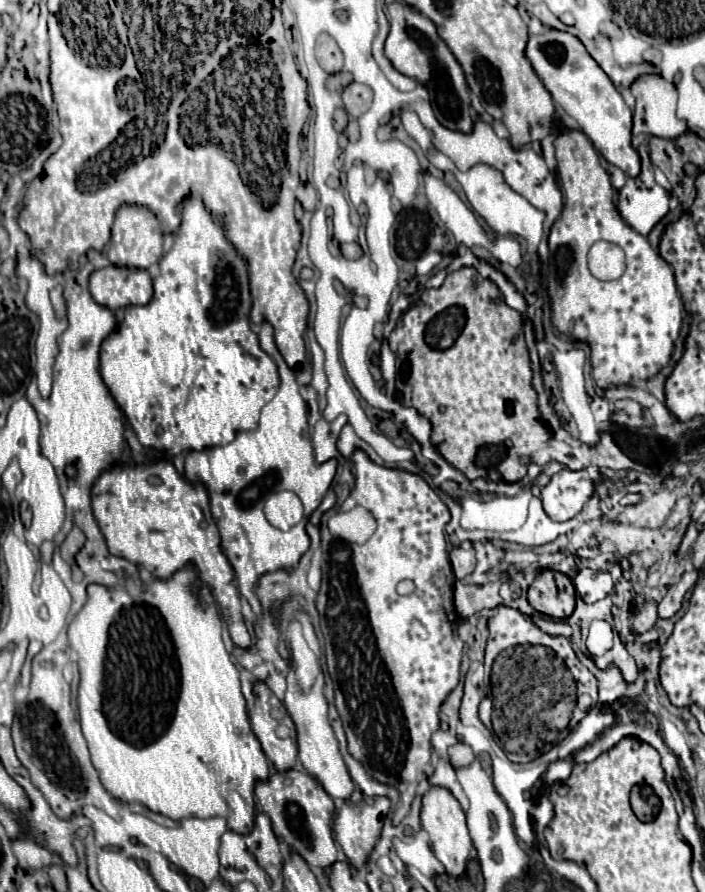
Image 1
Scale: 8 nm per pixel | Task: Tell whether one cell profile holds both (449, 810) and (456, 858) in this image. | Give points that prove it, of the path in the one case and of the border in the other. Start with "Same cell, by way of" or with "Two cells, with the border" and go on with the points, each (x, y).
Same cell, by way of (447, 836)

